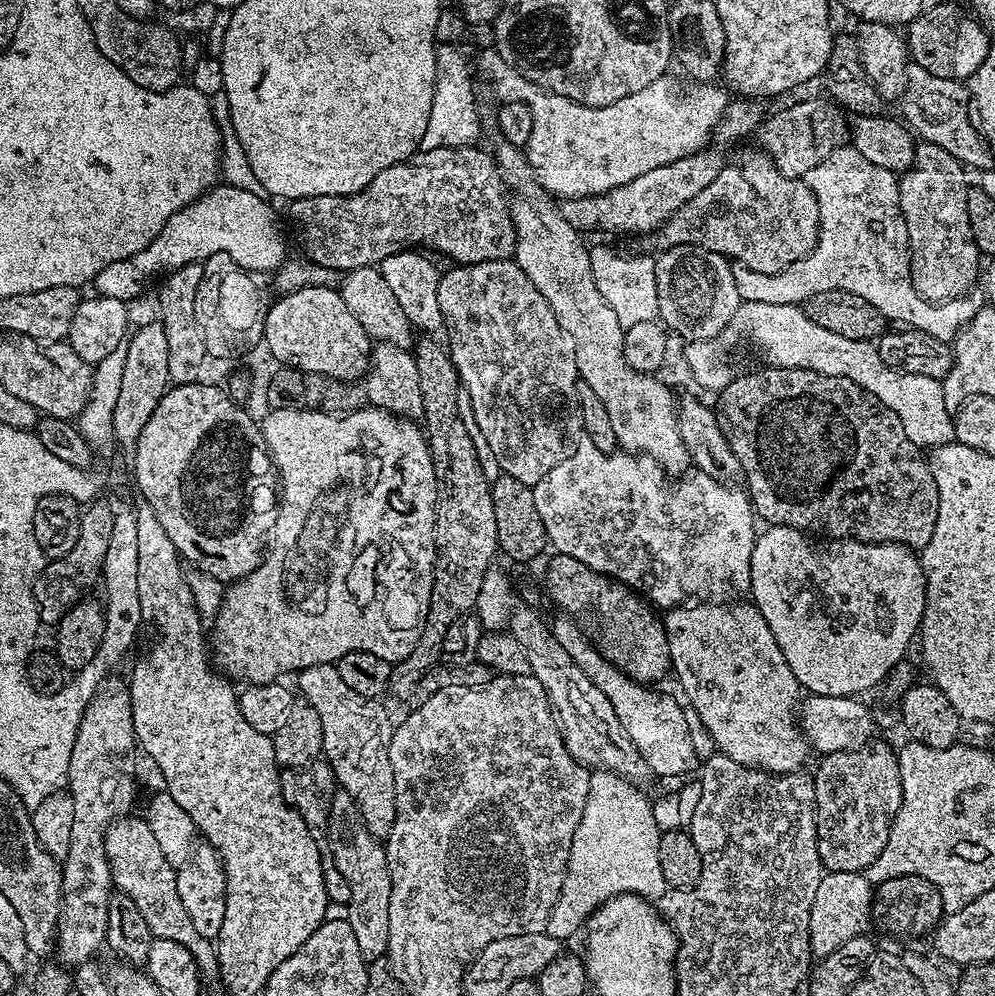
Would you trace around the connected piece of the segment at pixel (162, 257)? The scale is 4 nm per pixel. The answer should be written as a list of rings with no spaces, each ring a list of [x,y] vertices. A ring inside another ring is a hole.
[[[217,183],[193,204],[170,217],[158,238],[154,238],[146,250],[138,250],[138,254],[130,254],[130,258],[122,258],[118,262],[110,262],[110,266],[96,275],[95,291],[106,298],[133,302],[151,286],[155,276],[163,278],[169,272],[187,264],[201,263],[219,252],[230,254],[238,266],[251,272],[275,273],[289,255],[288,244],[280,237],[276,212],[267,202],[264,196],[250,194],[250,190]]]

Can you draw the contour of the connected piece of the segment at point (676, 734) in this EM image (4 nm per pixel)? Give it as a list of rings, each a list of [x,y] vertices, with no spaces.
[[[560,614],[550,624],[554,638],[562,642],[562,650],[566,650],[566,654],[570,654],[570,658],[582,666],[582,674],[586,674],[586,678],[590,678],[590,682],[594,682],[594,686],[598,686],[598,690],[610,698],[610,706],[614,706],[618,722],[622,722],[630,742],[634,742],[644,761],[652,767],[653,773],[657,777],[680,776],[690,771],[696,764],[696,744],[692,741],[692,728],[688,725],[689,713],[682,707],[681,701],[676,701],[664,692],[655,692],[655,687],[632,680],[621,668],[613,666],[600,653],[599,647],[589,637],[589,641],[584,637],[583,630],[575,623],[579,624],[571,615]]]

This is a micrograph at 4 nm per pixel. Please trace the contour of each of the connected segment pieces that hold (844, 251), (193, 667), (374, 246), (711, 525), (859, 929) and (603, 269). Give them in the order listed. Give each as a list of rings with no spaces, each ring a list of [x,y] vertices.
[[[838,146],[818,166],[814,166],[806,177],[806,183],[812,189],[820,211],[820,237],[816,240],[816,249],[809,256],[792,265],[787,272],[778,276],[761,279],[754,292],[755,299],[775,304],[795,304],[809,300],[814,294],[826,290],[842,290],[866,298],[870,306],[877,308],[885,321],[897,320],[897,325],[917,328],[930,338],[945,342],[955,341],[956,335],[970,322],[972,312],[947,312],[947,307],[927,300],[914,290],[910,274],[912,255],[908,253],[908,231],[900,205],[900,182],[897,173],[874,166],[866,162],[862,154],[851,146]]]
[[[146,503],[137,504],[134,513],[138,528],[138,595],[141,603],[142,628],[145,633],[149,632],[149,644],[148,649],[144,652],[144,657],[133,666],[132,677],[126,680],[126,687],[132,702],[132,721],[136,731],[136,743],[142,749],[143,755],[145,752],[156,763],[156,768],[160,771],[161,778],[164,779],[163,787],[168,791],[171,798],[174,798],[179,806],[182,806],[182,810],[186,810],[190,814],[197,833],[203,837],[210,847],[215,848],[220,853],[226,878],[232,879],[232,896],[252,896],[252,908],[260,908],[260,972],[264,972],[264,976],[268,980],[270,974],[274,974],[274,970],[283,960],[295,956],[303,948],[306,938],[310,938],[310,934],[314,934],[314,930],[318,930],[318,926],[324,923],[329,915],[330,901],[324,885],[325,861],[320,860],[320,848],[316,845],[317,837],[312,829],[308,827],[303,816],[289,804],[288,799],[284,796],[282,779],[280,780],[282,772],[276,763],[272,738],[254,730],[254,726],[250,726],[250,722],[246,722],[246,718],[242,718],[237,689],[231,688],[233,685],[217,671],[210,659],[210,644],[206,639],[206,628],[202,623],[199,610],[195,608],[194,594],[191,593],[191,588],[187,584],[186,568],[182,563],[180,551],[176,549],[174,542],[170,542],[170,534],[166,534],[162,522],[158,522],[158,514],[154,514],[154,510],[150,510],[150,506]]]
[[[480,146],[417,151],[409,160],[382,170],[382,174],[358,194],[307,196],[291,201],[287,208],[296,227],[296,236],[304,247],[303,255],[311,263],[330,268],[337,274],[378,266],[384,258],[405,251],[406,246],[419,246],[424,250],[433,248],[449,256],[457,265],[506,260],[516,250],[516,227],[512,225],[510,200],[500,176],[500,167]]]
[[[581,439],[571,454],[562,462],[558,462],[558,466],[554,466],[554,470],[550,470],[550,474],[546,474],[546,478],[538,481],[532,489],[534,503],[538,505],[538,514],[542,518],[542,526],[546,526],[548,543],[553,549],[556,547],[555,551],[559,555],[578,558],[578,562],[586,562],[586,566],[590,566],[603,576],[611,576],[621,584],[627,584],[633,592],[642,594],[644,599],[655,605],[657,609],[671,610],[683,605],[684,596],[697,596],[700,600],[724,600],[735,588],[745,587],[748,584],[750,554],[754,550],[754,542],[758,535],[752,502],[743,491],[738,492],[736,487],[722,484],[699,470],[692,470],[689,476],[682,477],[677,484],[672,485],[668,485],[668,480],[664,475],[666,472],[663,467],[653,467],[647,459],[639,455],[623,450],[603,452],[598,450],[598,446],[594,446],[592,440]]]
[[[828,872],[821,875],[820,885],[814,894],[814,902],[810,910],[810,946],[813,957],[819,958],[838,950],[842,942],[850,942],[850,938],[861,935],[868,924],[868,916],[874,912],[874,885],[864,872]]]
[[[604,244],[593,247],[590,251],[594,286],[598,286],[598,294],[606,298],[606,306],[610,306],[614,314],[618,314],[620,327],[625,330],[638,326],[638,322],[655,320],[660,315],[656,261],[651,255],[648,256],[627,256],[626,253],[615,252]]]

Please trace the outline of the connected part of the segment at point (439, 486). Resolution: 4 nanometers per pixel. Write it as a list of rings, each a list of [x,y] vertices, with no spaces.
[[[421,335],[414,344],[414,355],[418,362],[418,382],[422,385],[424,402],[423,423],[426,425],[428,450],[432,453],[434,474],[436,475],[436,565],[432,568],[432,593],[428,603],[427,631],[440,632],[444,624],[452,624],[456,616],[464,618],[475,609],[476,599],[482,590],[482,582],[493,567],[492,555],[497,555],[496,523],[494,522],[494,502],[492,485],[483,474],[478,462],[478,452],[474,441],[466,430],[458,410],[458,390],[460,376],[452,361],[452,354],[435,335]]]

